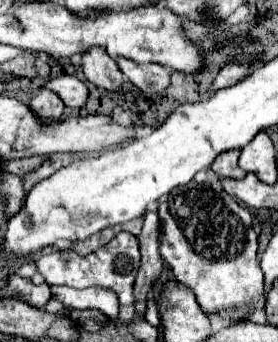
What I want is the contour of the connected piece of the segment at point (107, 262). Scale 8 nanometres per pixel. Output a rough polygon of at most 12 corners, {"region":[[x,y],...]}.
{"region":[[118,233],[90,255],[38,259],[48,285],[106,287],[120,299],[116,323],[134,313],[138,239]]}

